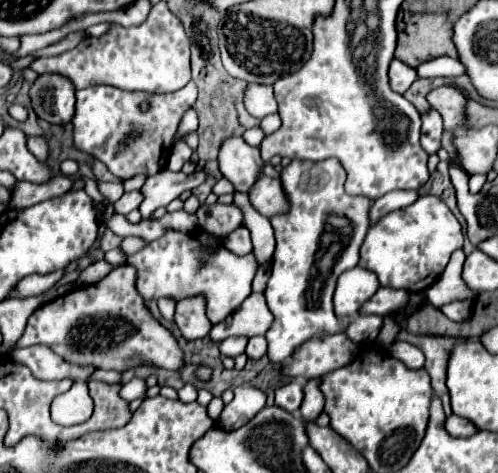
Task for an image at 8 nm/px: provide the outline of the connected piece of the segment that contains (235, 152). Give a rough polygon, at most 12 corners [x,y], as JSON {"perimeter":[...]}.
{"perimeter":[[230,137],[220,147],[222,175],[240,193],[264,167],[260,149]]}

